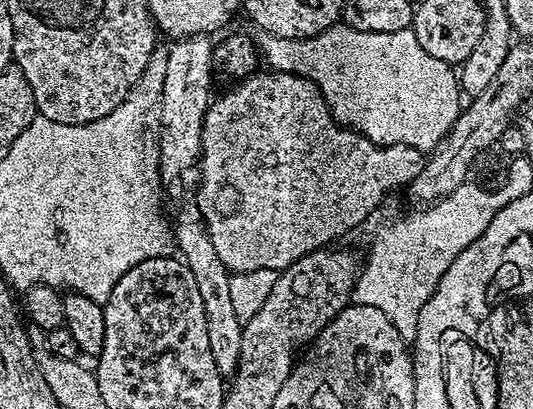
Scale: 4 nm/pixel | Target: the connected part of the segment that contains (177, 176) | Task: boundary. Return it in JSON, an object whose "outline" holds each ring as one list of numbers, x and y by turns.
{"outline":[[192,35,175,40,169,47,166,61,166,81,162,85,162,117,160,118,160,182,172,195,184,191,188,169,195,168,201,155,201,137,205,113,212,97,210,85,214,76,213,42,204,35]]}

